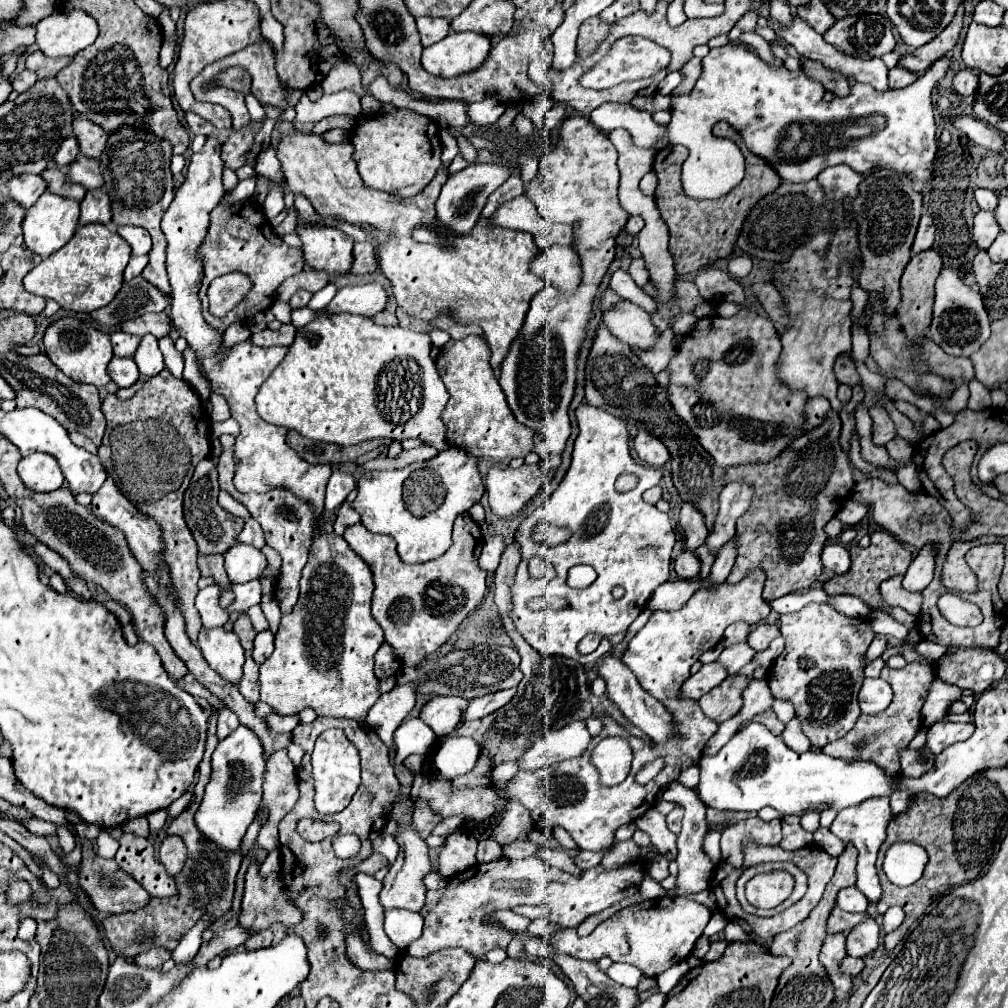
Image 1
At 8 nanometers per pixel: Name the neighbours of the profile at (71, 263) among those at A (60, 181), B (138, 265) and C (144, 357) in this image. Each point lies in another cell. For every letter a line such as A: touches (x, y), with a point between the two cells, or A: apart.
A: apart
B: touches (125, 268)
C: apart

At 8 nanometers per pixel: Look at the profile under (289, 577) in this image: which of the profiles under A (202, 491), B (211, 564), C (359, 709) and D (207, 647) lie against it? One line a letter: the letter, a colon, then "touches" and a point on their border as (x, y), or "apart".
A: touches (218, 476)
B: apart
C: touches (301, 572)
D: apart

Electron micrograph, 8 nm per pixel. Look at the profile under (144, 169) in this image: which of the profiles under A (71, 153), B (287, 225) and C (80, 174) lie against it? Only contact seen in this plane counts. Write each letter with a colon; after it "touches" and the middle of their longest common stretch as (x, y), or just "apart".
A: apart
B: apart
C: touches (102, 173)

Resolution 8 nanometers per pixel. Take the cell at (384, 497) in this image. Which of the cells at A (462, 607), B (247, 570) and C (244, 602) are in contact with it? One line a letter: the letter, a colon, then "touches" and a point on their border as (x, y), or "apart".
A: touches (396, 541)
B: apart
C: apart

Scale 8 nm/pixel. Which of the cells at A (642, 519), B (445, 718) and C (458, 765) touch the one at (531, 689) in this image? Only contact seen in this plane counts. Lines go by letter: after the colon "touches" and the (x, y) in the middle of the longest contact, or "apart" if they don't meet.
A: touches (539, 651)
B: touches (456, 727)
C: touches (468, 738)

